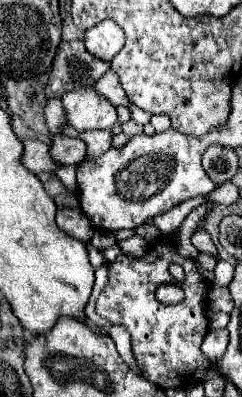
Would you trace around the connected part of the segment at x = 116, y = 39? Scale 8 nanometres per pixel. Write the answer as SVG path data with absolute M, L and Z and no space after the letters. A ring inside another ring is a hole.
M102 21L96 27L88 29L84 35L86 35L84 39L86 49L94 57L108 61L108 63L124 47L124 41L126 41L124 31L118 27L118 23L112 23L112 21Z

